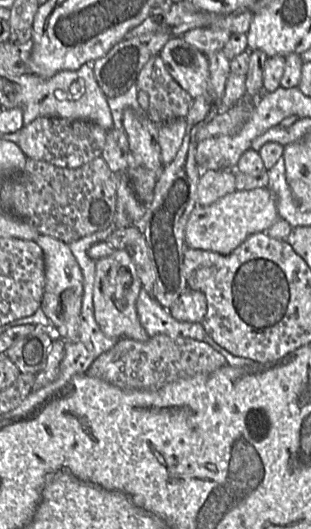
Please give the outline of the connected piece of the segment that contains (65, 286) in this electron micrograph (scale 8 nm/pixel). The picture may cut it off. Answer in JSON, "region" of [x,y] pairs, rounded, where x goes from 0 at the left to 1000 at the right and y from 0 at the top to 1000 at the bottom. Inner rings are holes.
{"region":[[[129,444],[113,457],[132,467],[145,499],[145,543],[129,584],[167,609],[203,645],[251,647],[267,565],[267,520],[228,469],[158,444]]]}

